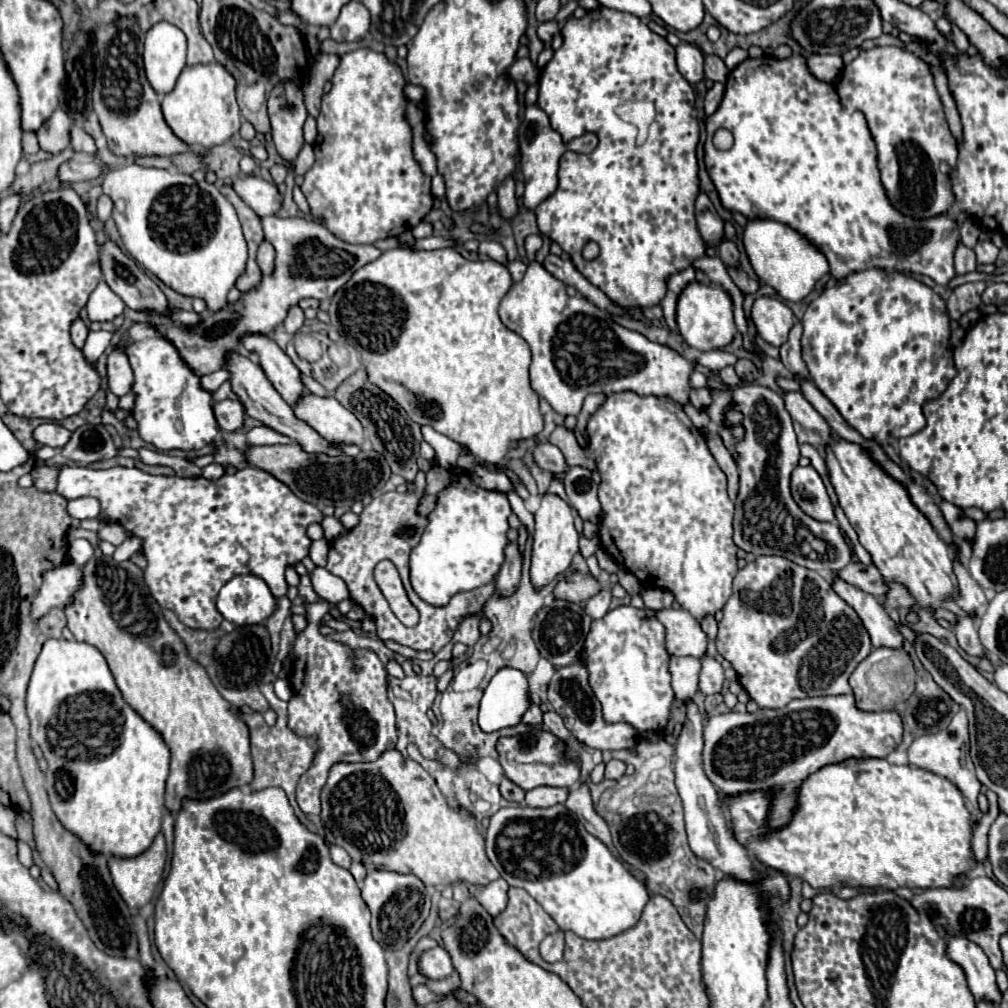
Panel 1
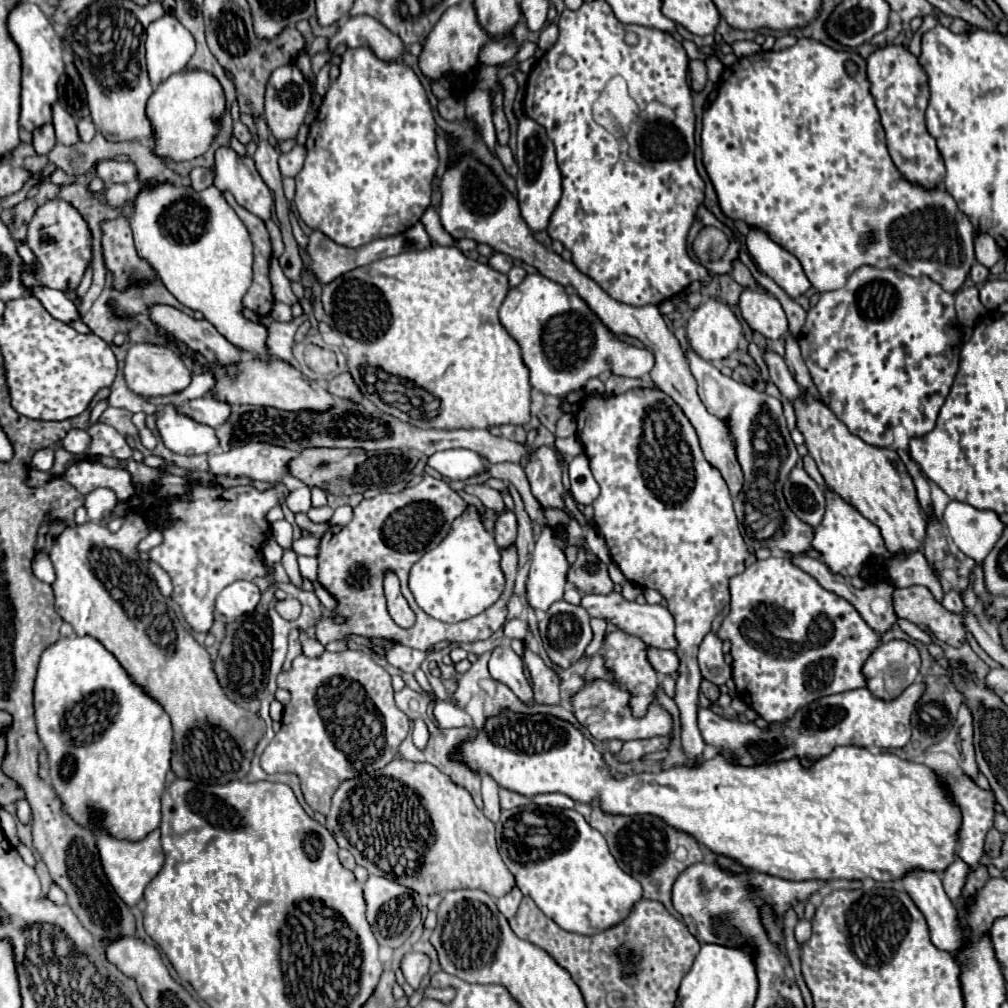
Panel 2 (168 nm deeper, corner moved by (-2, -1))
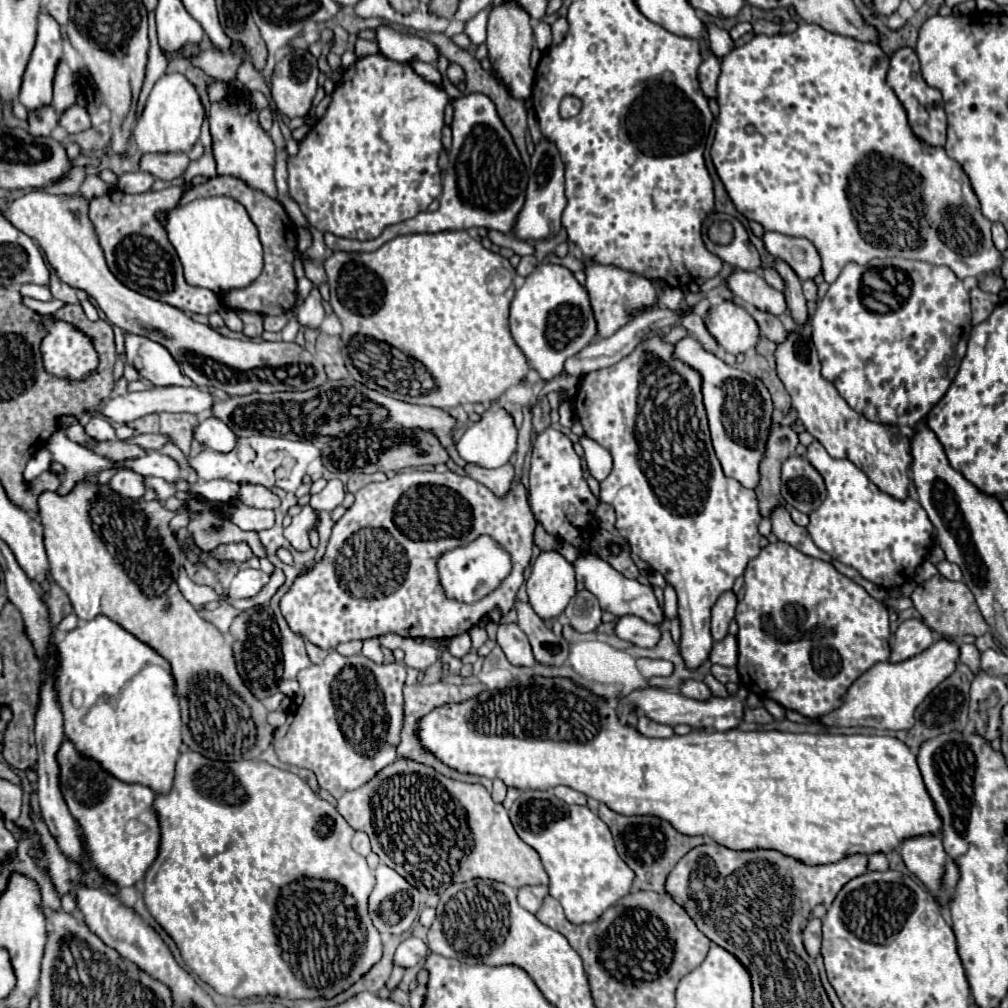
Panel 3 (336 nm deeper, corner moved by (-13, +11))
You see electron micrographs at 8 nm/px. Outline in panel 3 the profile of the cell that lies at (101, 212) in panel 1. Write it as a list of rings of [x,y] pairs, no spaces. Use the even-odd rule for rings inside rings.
[[[136,172],[136,174],[122,174],[118,178],[118,188],[126,194],[140,194],[148,192],[150,186],[154,184],[154,176],[148,172]]]

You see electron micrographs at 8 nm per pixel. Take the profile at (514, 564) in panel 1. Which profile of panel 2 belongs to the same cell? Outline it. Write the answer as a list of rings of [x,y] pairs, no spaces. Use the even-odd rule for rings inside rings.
[[[505,510],[495,524],[495,542],[501,550],[513,546],[517,540],[517,518],[511,510]]]

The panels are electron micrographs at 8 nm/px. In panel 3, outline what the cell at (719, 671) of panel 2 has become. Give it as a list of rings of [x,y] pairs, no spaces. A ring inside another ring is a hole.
[[[728,590],[716,600],[712,608],[712,638],[714,640],[722,640],[722,636],[728,634],[728,624],[734,618],[734,610],[736,610],[736,594]]]

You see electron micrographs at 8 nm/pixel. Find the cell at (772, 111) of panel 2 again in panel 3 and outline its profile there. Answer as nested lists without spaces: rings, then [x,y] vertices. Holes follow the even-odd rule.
[[[800,22],[800,26],[790,32],[790,34],[776,34],[776,36],[754,36],[750,42],[746,42],[740,48],[734,48],[730,54],[722,58],[722,74],[718,78],[718,106],[720,106],[720,116],[718,116],[718,126],[716,126],[716,138],[710,150],[712,162],[716,166],[716,172],[734,202],[736,210],[746,216],[748,220],[756,220],[764,226],[764,230],[774,230],[786,236],[800,236],[808,238],[820,258],[822,258],[822,272],[828,284],[832,284],[842,268],[848,262],[858,262],[858,264],[868,264],[874,258],[888,258],[888,256],[900,256],[908,260],[922,260],[934,266],[948,266],[960,280],[968,276],[980,276],[992,270],[998,270],[1002,266],[1002,252],[996,250],[992,236],[990,236],[990,226],[992,222],[986,220],[980,212],[978,198],[970,186],[970,180],[962,166],[948,158],[944,148],[930,146],[922,140],[916,138],[912,132],[906,110],[900,104],[898,96],[886,82],[890,60],[882,52],[880,46],[876,44],[862,44],[854,38],[848,36],[838,36],[828,30],[824,30],[818,24],[808,24]],[[752,126],[754,132],[748,134],[746,128]],[[858,206],[858,220],[854,216],[854,208]]]

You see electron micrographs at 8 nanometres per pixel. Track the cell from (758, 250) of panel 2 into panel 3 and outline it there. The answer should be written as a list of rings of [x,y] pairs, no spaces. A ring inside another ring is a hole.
[[[766,232],[762,240],[766,244],[766,250],[774,258],[788,262],[800,280],[810,280],[822,272],[820,256],[810,240],[784,236],[780,232]]]

